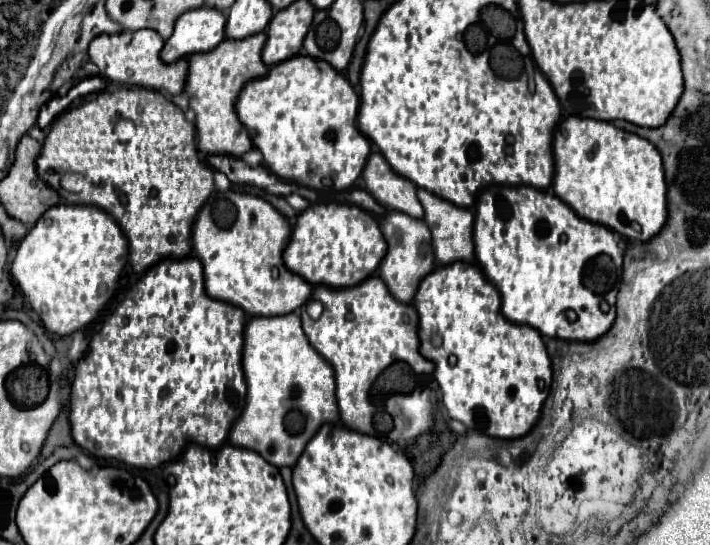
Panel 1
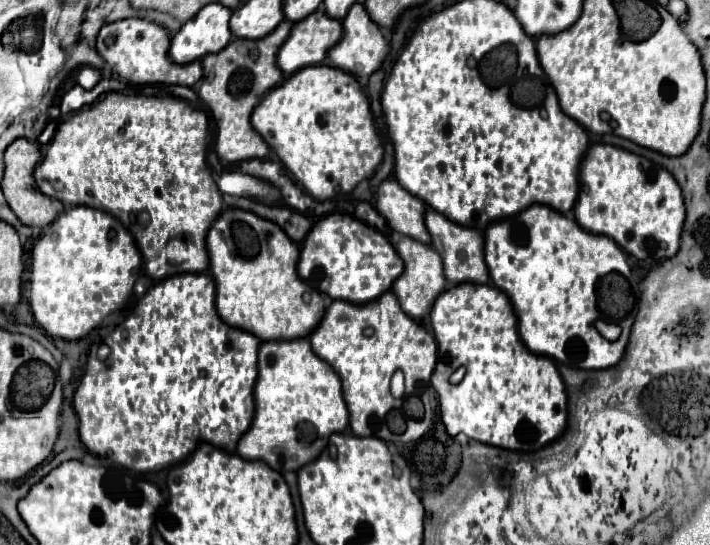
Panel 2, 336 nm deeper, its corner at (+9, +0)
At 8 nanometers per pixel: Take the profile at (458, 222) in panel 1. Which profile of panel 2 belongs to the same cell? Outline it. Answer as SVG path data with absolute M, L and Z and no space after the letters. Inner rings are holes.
M427 211L425 215L425 223L427 229L431 233L433 239L433 247L435 251L441 255L443 259L443 267L445 267L445 277L451 285L457 283L489 283L489 271L485 267L485 259L483 259L483 245L485 245L485 237L481 231L477 229L469 229L469 227L461 227L449 219L445 219L441 213L437 211Z

